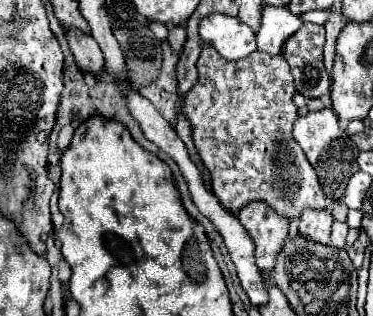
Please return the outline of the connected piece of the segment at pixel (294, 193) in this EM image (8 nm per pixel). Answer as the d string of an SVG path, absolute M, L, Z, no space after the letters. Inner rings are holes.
M203 44L197 70L199 80L185 94L183 112L191 122L193 142L211 172L213 190L221 204L239 212L245 204L263 200L291 220L301 216L305 208L327 208L323 186L291 136L297 106L293 104L295 84L287 60L255 50L243 60L227 62L211 44Z

